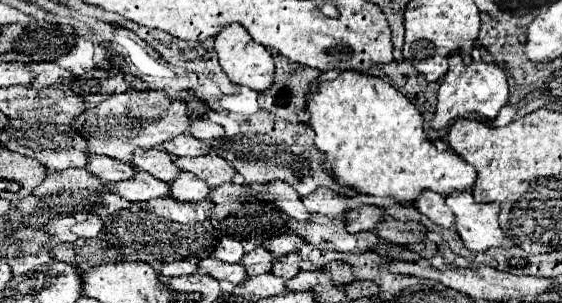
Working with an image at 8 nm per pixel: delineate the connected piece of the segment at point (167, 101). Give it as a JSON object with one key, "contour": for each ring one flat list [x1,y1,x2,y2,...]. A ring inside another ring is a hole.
{"contour":[[129,90,125,94,111,96,95,108,89,108,79,116,77,122,83,122,83,132,89,138,89,154,103,154,121,162,129,162,133,150,153,148,165,140,173,140,173,136,185,134,191,124,191,116,183,100,173,100,165,96,163,90]]}

